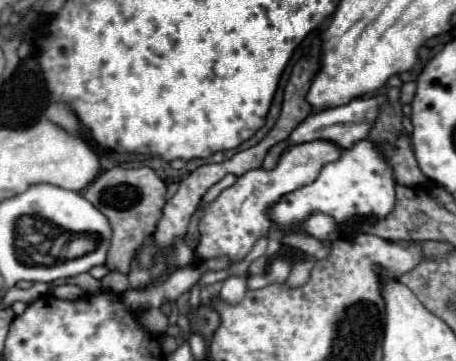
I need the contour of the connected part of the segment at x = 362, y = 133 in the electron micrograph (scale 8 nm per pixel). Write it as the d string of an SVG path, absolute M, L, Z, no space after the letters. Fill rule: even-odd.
M377 96L369 100L351 100L349 104L311 114L289 134L287 140L291 142L291 146L311 142L311 140L331 140L341 148L351 148L355 142L367 138L369 126L373 126L373 118L377 118L377 106L381 106L381 98L385 96Z

